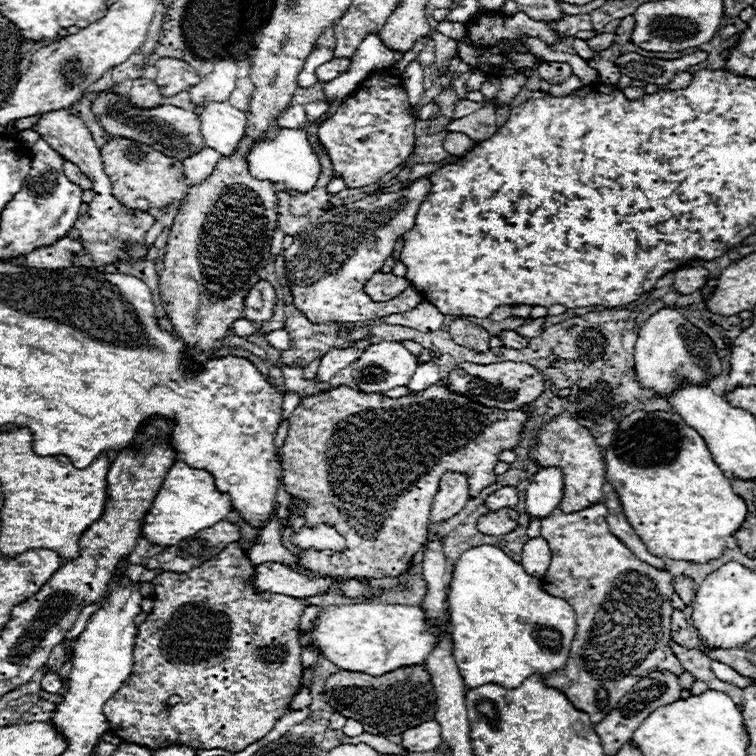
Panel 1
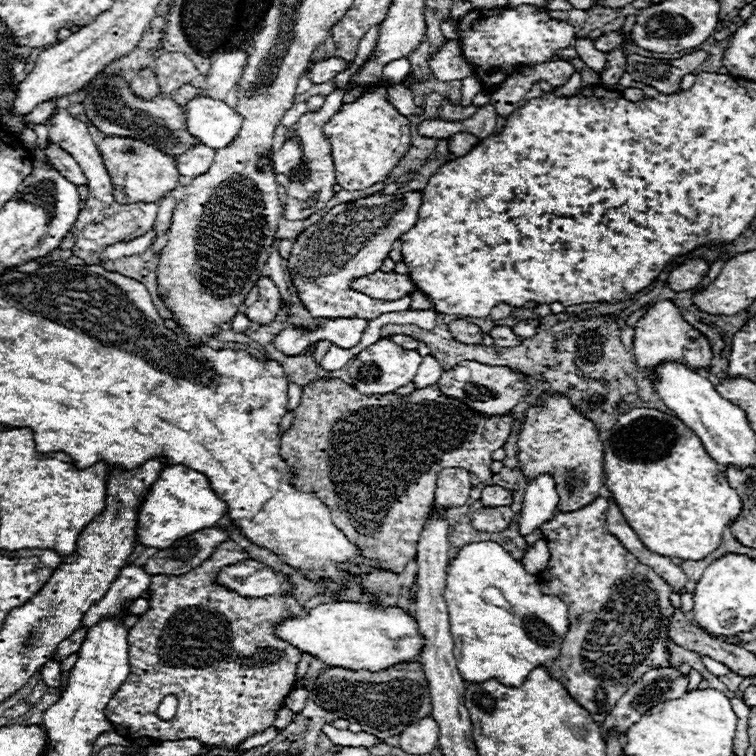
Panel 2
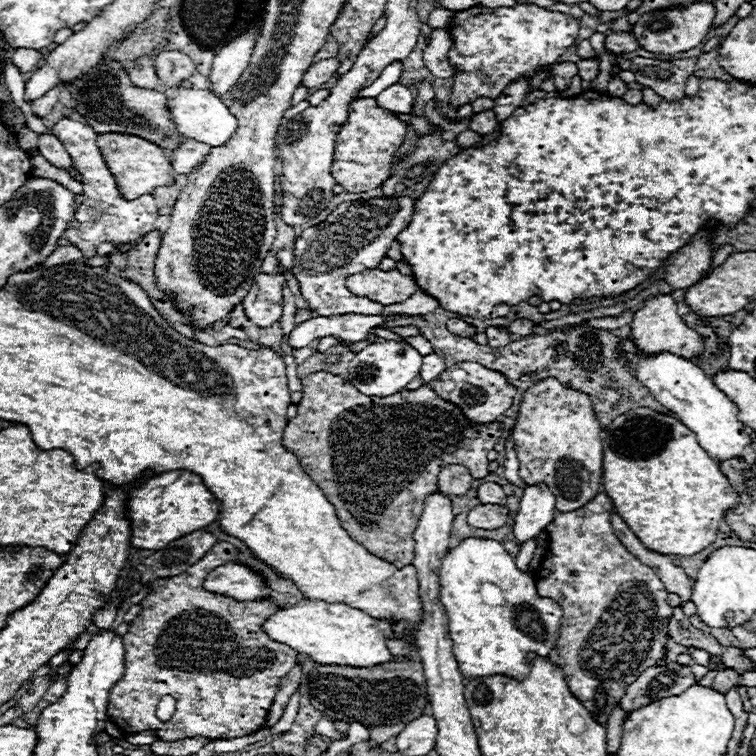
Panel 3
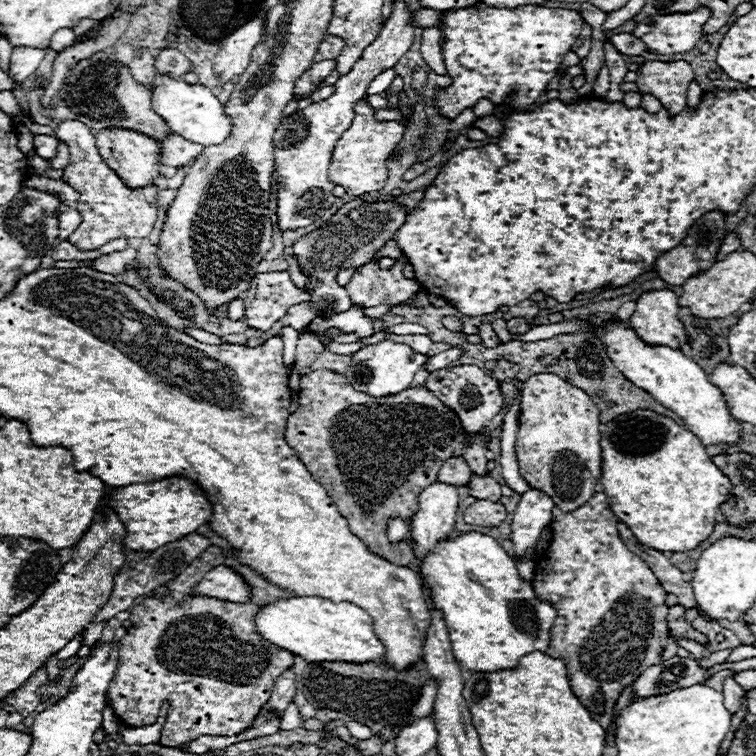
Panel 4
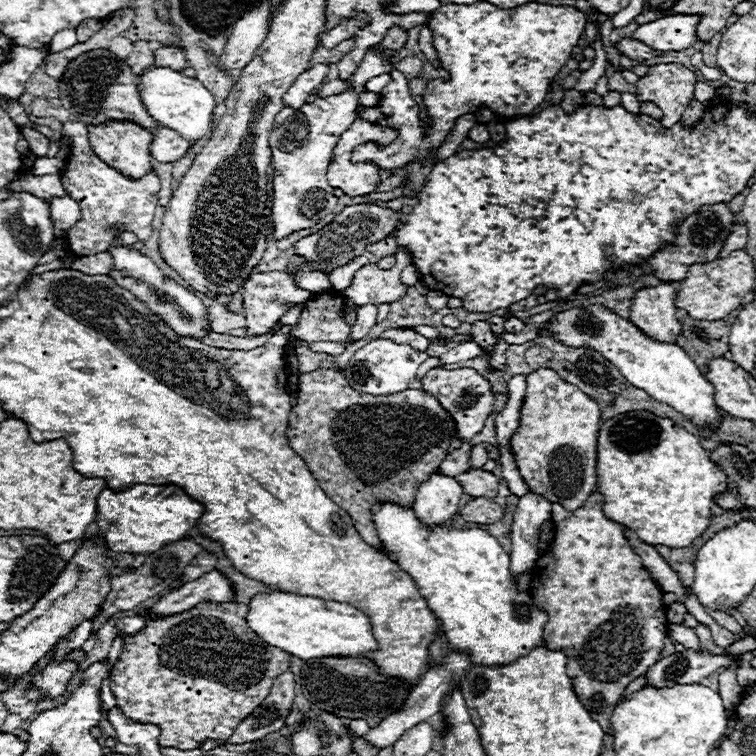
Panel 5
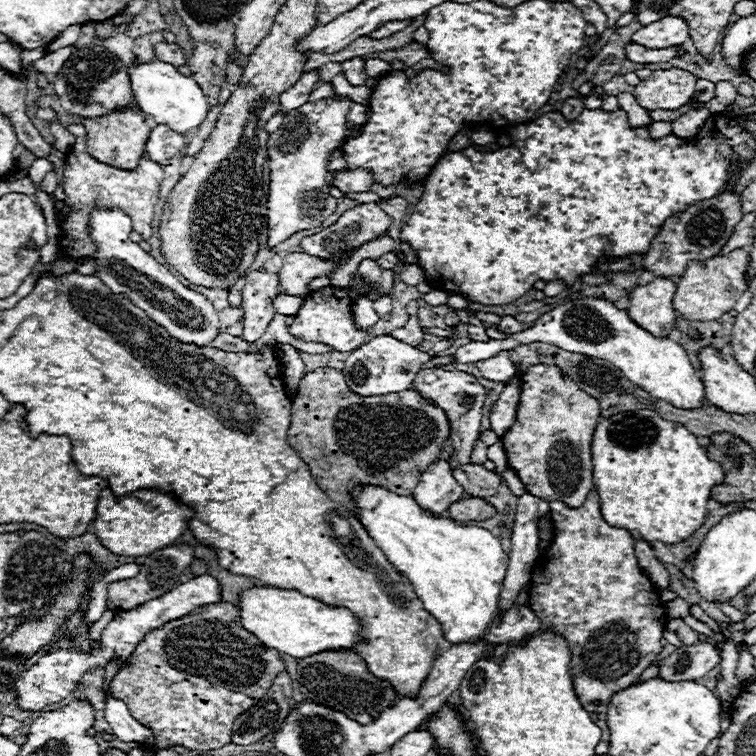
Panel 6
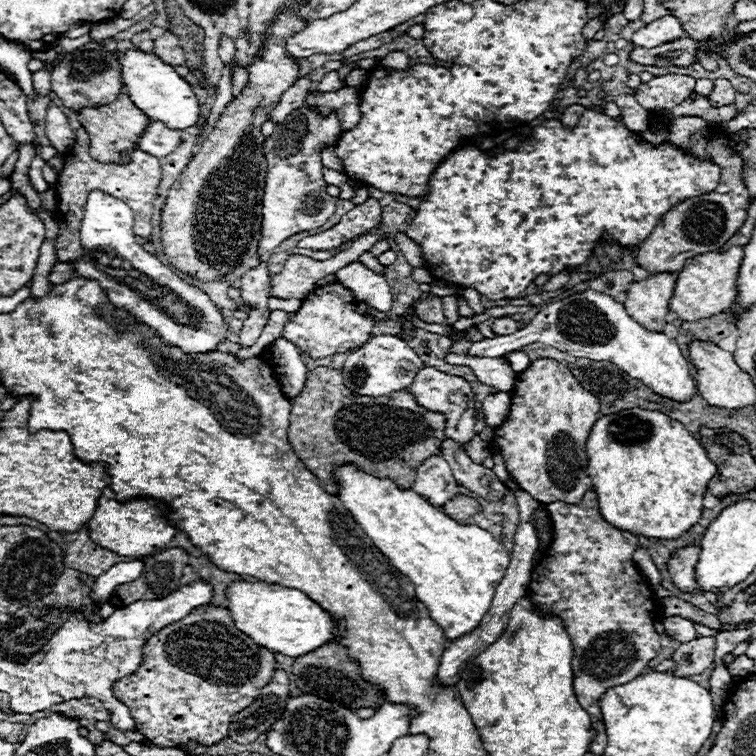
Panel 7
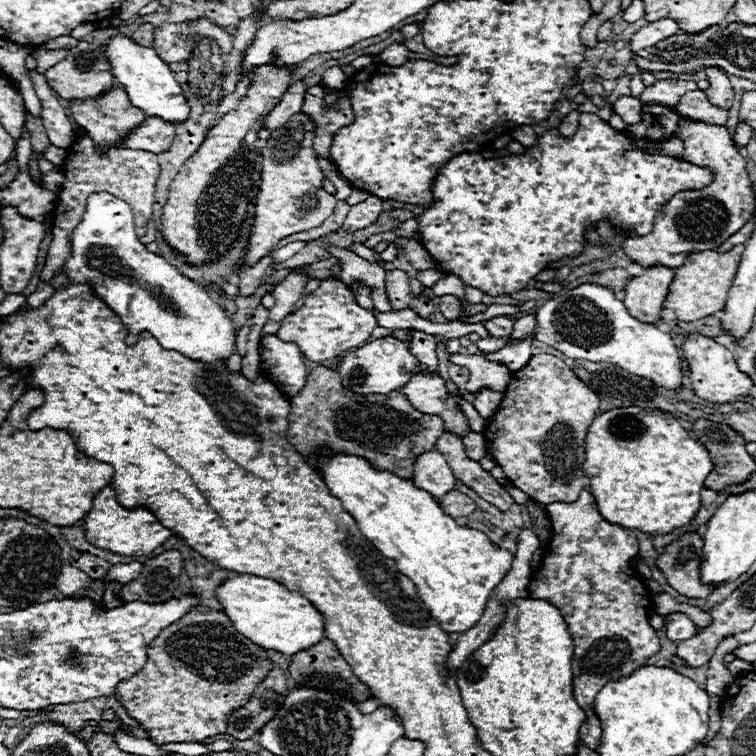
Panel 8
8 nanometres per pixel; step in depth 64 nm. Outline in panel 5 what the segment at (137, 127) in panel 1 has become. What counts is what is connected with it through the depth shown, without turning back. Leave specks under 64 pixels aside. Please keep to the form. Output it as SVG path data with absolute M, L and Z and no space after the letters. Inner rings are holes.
M106 48L90 50L74 58L58 80L58 92L62 106L84 124L100 124L104 120L132 120L148 130L156 130L160 126L146 112L138 94L136 76L132 76L130 66Z

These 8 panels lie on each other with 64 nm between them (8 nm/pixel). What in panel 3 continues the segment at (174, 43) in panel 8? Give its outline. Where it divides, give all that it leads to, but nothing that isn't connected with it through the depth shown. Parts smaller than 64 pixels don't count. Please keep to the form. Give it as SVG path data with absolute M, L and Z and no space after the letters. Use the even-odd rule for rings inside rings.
M178 50L160 52L154 58L154 68L156 68L158 78L164 82L164 88L172 88L196 72L192 60L184 52L178 52Z

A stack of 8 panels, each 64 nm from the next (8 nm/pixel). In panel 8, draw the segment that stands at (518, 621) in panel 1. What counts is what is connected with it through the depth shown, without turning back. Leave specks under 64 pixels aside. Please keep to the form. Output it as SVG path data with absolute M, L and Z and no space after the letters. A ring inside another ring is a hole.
M322 448L318 454L318 472L322 474L328 490L342 500L344 510L358 520L360 532L386 558L396 560L402 572L416 584L420 600L432 608L432 616L440 620L440 626L446 632L466 632L480 620L492 590L512 568L514 556L508 550L494 546L494 542L490 542L490 538L486 538L480 530L458 526L448 514L442 512L440 504L428 496L426 490L414 486L412 478L404 480L392 472L380 472L360 456L330 454Z

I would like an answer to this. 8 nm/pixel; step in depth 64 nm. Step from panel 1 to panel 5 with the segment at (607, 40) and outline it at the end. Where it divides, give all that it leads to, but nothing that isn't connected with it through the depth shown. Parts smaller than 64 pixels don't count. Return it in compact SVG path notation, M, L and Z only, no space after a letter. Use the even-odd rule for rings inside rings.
M632 38L620 40L618 48L620 48L620 52L622 52L624 56L628 56L630 60L650 60L650 58L660 56L660 52L652 52L652 48L648 48L646 44L640 44L638 40L632 40Z

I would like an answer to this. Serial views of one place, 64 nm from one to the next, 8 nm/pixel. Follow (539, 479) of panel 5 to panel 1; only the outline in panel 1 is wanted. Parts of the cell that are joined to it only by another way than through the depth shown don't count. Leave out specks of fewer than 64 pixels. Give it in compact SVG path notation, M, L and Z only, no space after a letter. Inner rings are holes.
M562 412L548 420L534 440L530 448L530 458L538 464L538 468L560 468L564 474L564 498L558 504L562 512L578 512L602 500L602 488L606 484L604 474L604 458L602 448L596 444L596 438L590 434L588 428L580 426L570 412Z

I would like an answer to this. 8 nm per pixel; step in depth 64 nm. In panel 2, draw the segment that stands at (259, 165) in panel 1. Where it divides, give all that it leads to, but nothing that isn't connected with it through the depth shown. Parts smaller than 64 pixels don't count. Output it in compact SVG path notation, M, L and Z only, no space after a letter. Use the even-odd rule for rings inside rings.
M298 138L286 140L278 150L272 152L272 164L274 164L276 172L288 174L300 162L302 162L302 154L300 154L300 140Z

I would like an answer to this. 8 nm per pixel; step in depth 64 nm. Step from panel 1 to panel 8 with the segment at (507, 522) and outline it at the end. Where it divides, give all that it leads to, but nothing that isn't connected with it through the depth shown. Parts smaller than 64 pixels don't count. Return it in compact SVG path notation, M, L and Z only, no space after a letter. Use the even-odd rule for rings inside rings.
M450 490L448 494L444 494L440 498L440 506L442 510L452 516L452 518L458 518L458 516L468 516L476 510L476 504L472 502L472 498L468 498L464 492L460 490Z

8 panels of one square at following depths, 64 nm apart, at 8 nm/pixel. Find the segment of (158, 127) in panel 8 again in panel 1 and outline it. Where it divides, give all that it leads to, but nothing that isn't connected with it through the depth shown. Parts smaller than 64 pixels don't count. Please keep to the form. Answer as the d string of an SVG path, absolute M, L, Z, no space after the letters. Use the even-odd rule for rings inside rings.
M202 148L200 152L188 156L186 160L182 160L184 166L184 176L190 178L192 182L202 182L206 176L212 174L216 162L218 162L220 154L212 148Z

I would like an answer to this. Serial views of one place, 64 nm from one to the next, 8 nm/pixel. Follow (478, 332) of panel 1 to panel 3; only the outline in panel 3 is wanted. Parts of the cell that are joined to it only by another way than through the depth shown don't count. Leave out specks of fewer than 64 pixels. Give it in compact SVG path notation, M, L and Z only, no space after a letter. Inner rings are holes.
M450 318L450 320L446 322L446 328L448 328L452 334L456 334L456 336L466 336L466 338L472 338L472 336L476 334L472 326L468 326L464 320L458 320L458 318Z

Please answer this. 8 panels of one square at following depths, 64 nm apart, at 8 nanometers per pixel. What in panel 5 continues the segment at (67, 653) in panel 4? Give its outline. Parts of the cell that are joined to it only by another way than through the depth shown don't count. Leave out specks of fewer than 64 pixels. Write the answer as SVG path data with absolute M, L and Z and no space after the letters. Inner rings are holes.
M96 616L90 618L90 620L84 620L84 622L76 628L74 638L68 642L68 650L72 650L72 648L80 648L80 646L88 640L88 636L90 636L90 632L92 632L92 624L94 624L94 620L96 620Z

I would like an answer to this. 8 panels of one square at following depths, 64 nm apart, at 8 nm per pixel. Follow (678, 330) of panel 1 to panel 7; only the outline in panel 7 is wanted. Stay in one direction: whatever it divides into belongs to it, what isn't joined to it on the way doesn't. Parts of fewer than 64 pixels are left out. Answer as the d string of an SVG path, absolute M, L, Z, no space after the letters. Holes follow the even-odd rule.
M670 272L650 274L646 280L632 282L628 288L628 298L624 302L628 314L644 328L662 332L668 314L668 300L674 292L676 276Z

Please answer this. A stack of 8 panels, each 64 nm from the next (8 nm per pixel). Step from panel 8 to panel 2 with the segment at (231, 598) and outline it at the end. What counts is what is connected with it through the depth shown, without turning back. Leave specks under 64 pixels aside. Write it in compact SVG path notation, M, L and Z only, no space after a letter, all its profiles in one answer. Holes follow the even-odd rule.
M330 602L312 608L306 616L280 620L276 636L300 652L312 654L330 666L348 670L384 670L398 662L408 662L420 654L424 638L418 632L414 616L396 608L368 608L354 602Z

